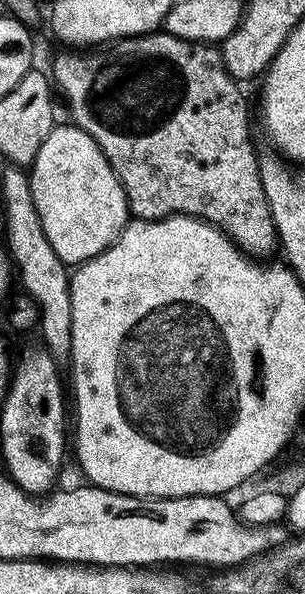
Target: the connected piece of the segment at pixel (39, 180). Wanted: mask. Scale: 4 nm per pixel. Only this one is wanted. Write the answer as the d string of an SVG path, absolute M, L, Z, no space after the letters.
M65 123L49 132L28 175L48 242L65 265L77 266L110 248L122 236L130 215L122 183L99 144L82 128Z

